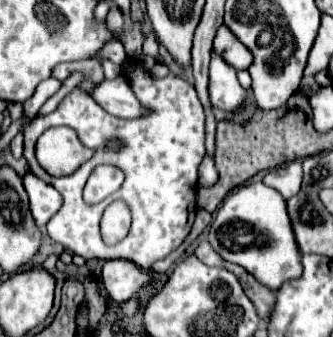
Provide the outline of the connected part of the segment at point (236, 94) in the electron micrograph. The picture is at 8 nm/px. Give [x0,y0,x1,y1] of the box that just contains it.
[208,54,252,112]

